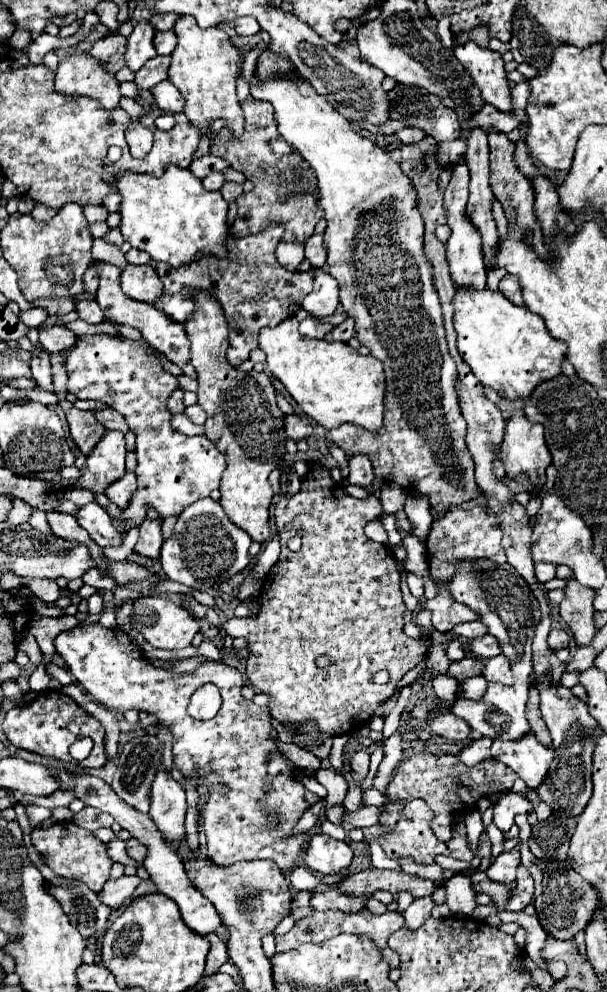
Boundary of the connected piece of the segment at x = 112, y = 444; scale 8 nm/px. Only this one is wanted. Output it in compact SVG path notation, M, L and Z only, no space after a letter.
M106 431L94 451L88 455L86 465L80 469L82 475L78 481L72 483L56 477L50 481L50 487L54 493L64 493L64 489L98 489L98 493L104 493L108 485L124 477L124 455L124 435L120 431Z

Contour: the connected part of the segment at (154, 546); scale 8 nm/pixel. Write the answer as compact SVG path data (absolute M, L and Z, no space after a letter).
M144 519L138 527L138 531L140 531L140 539L138 539L134 551L156 559L160 555L160 547L162 547L160 519Z

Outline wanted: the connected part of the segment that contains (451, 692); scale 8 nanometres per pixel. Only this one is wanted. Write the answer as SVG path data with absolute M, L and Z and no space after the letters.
M442 673L442 675L436 675L436 679L432 681L434 685L434 691L436 691L436 697L448 705L454 703L454 697L456 697L456 689L458 689L458 681L448 675L448 673Z

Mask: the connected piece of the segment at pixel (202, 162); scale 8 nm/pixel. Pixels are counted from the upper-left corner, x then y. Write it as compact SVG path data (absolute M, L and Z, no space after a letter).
M204 155L204 157L200 157L200 159L194 159L188 169L190 169L198 179L204 179L208 173L212 173L212 171L224 171L226 167L228 167L228 163L226 163L224 159L218 159L218 157L214 157L214 155Z

